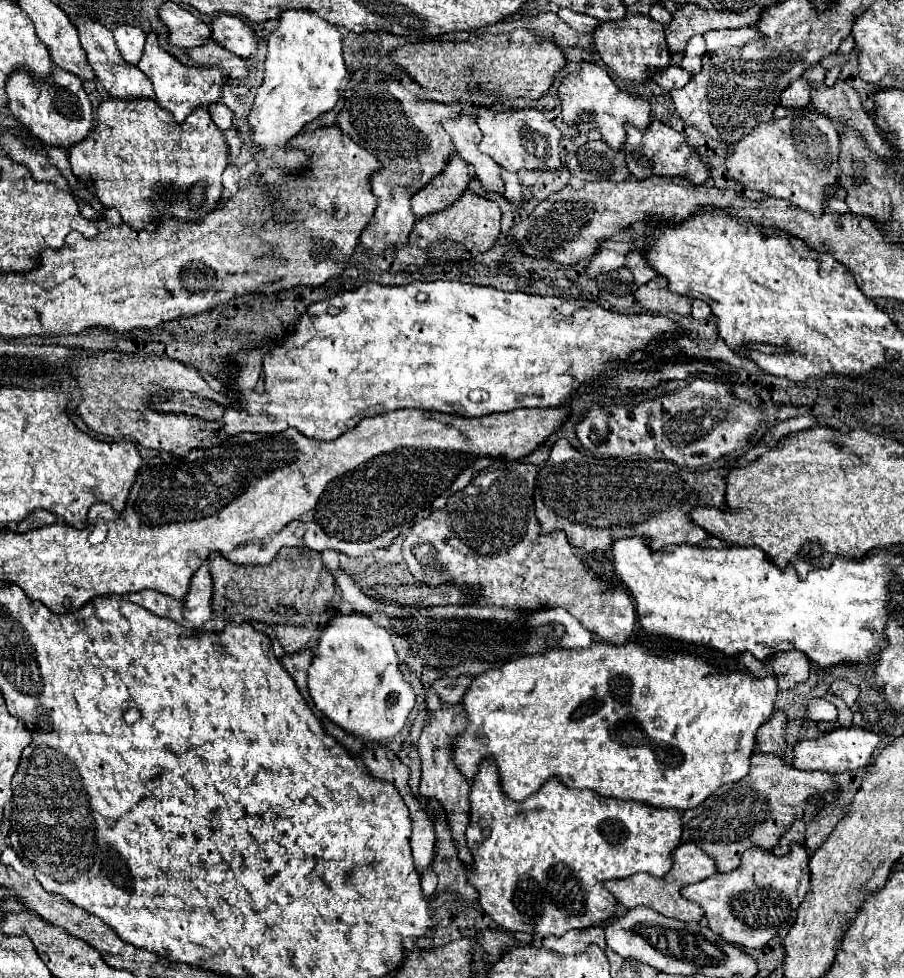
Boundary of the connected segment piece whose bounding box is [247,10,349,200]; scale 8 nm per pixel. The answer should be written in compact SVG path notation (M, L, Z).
M287 10L267 40L265 76L247 114L253 146L263 154L257 158L255 182L269 198L283 198L283 194L287 194L287 178L311 168L309 154L289 148L287 142L297 136L305 124L337 104L347 76L339 30L313 12Z

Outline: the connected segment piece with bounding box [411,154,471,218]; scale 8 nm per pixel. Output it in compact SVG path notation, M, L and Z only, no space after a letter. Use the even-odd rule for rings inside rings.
M451 156L451 162L447 162L445 172L411 198L413 214L417 218L425 218L429 214L447 210L455 200L461 198L469 180L471 178L467 172L467 164L461 160L461 156Z

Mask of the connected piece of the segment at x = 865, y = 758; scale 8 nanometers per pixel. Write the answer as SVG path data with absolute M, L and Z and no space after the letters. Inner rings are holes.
M837 728L831 730L829 734L817 738L817 740L803 740L795 746L795 758L793 766L799 770L821 770L829 774L841 774L841 772L853 772L859 768L865 768L873 756L879 744L883 742L885 734L883 732L873 732L867 728Z

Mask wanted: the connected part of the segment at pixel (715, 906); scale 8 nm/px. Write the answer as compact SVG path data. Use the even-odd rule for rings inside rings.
M793 844L785 858L777 858L773 852L761 852L757 848L747 850L737 870L713 874L701 882L689 884L681 894L705 910L709 928L725 942L743 948L763 948L771 938L787 932L795 924L797 908L809 892L809 882L809 854L805 846Z

